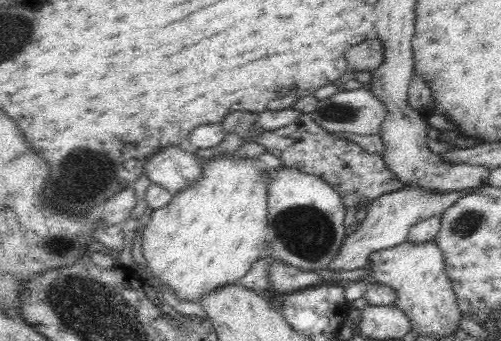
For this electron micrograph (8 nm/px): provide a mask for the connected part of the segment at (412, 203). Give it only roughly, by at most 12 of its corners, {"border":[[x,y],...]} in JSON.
{"border":[[406,185],[370,202],[326,270],[367,268],[370,253],[474,190]]}

